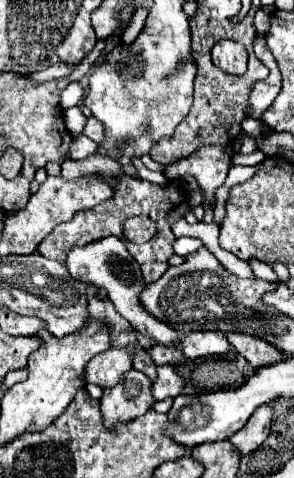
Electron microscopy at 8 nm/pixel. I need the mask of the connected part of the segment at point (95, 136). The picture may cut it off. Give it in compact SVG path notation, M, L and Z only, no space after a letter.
M94 116L87 118L87 123L82 133L97 144L101 144L105 139L104 126Z

